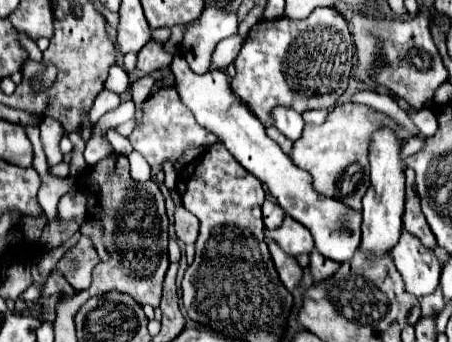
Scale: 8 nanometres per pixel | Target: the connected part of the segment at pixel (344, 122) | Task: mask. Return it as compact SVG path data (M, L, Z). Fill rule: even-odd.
M340 103L330 109L322 125L306 125L302 137L294 143L290 159L300 169L312 175L312 185L318 193L338 199L354 211L362 211L362 197L370 185L368 173L368 145L370 135L380 125L386 125L390 119L384 113L378 113L366 105ZM356 163L356 169L348 169ZM344 173L344 177L340 177Z

